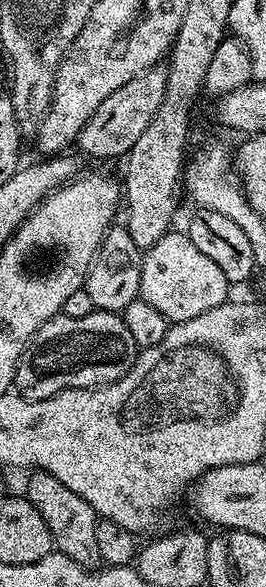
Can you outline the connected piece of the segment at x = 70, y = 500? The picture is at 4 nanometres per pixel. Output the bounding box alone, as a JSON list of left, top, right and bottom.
[24,472,103,571]

